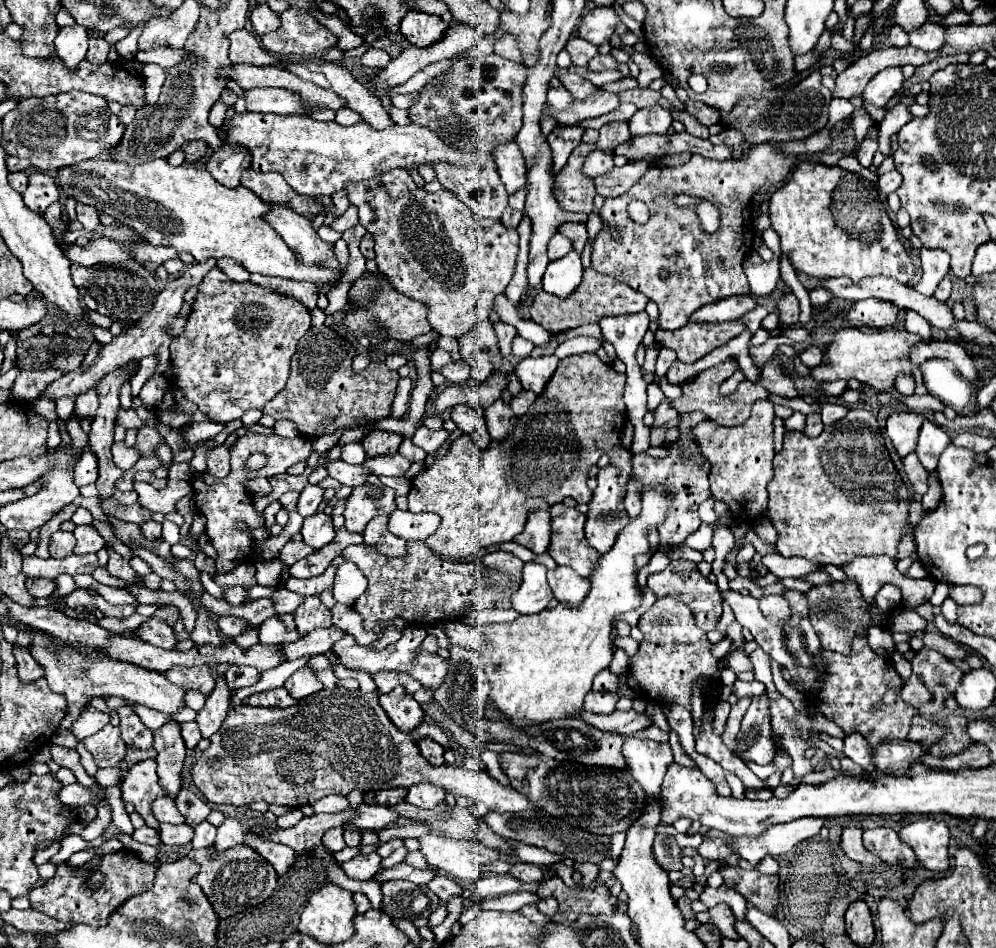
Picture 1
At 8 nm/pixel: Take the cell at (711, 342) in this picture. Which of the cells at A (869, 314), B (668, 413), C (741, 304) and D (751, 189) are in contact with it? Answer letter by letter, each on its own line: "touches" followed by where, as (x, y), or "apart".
A: apart
B: apart
C: touches (715, 322)
D: touches (674, 329)

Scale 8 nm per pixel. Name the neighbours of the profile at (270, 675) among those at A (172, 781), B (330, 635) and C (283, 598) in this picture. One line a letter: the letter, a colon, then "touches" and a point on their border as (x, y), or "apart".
A: apart
B: touches (297, 657)
C: apart

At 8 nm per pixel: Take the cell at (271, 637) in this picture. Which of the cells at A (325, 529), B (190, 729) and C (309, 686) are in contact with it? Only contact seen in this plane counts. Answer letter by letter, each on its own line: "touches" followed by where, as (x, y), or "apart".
A: apart
B: apart
C: apart

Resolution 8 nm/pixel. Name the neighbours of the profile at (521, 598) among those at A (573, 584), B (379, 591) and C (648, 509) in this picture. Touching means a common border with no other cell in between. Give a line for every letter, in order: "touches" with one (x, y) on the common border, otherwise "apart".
A: touches (548, 585)
B: touches (517, 588)
C: touches (533, 614)

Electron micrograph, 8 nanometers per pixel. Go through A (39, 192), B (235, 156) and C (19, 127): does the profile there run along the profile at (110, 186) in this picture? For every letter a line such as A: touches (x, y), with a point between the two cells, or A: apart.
A: touches (58, 186)
B: touches (219, 181)
C: touches (82, 161)

